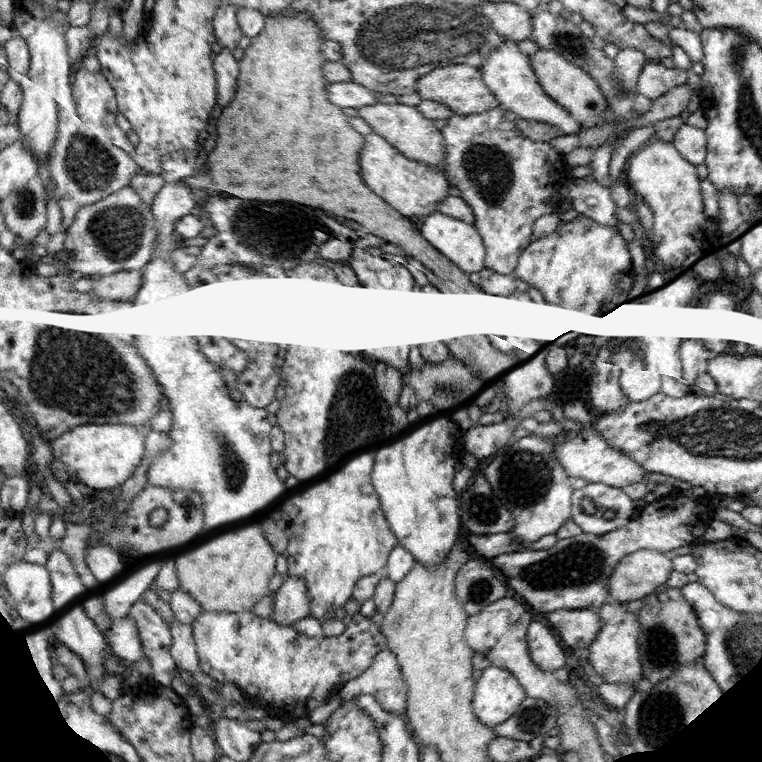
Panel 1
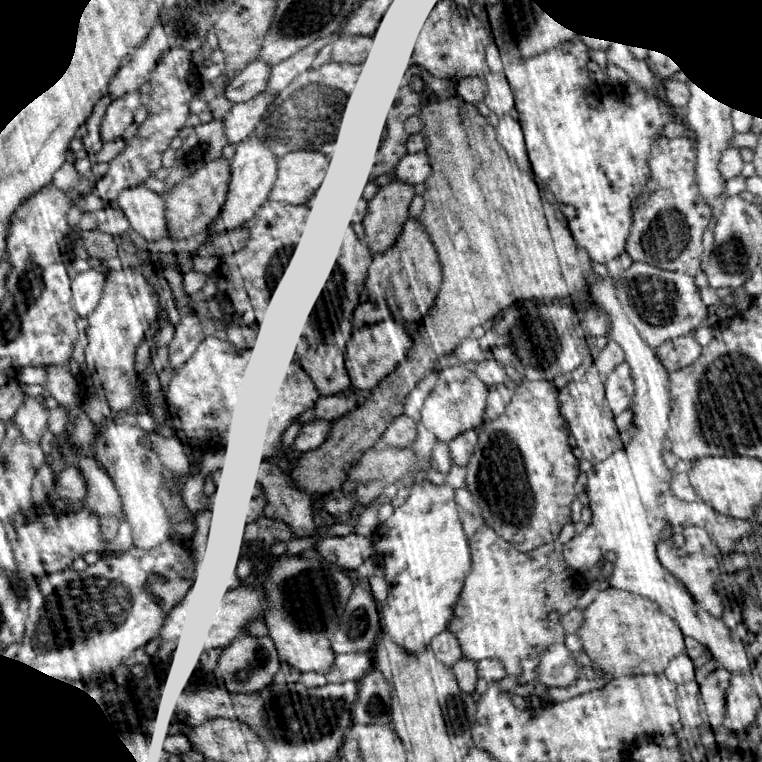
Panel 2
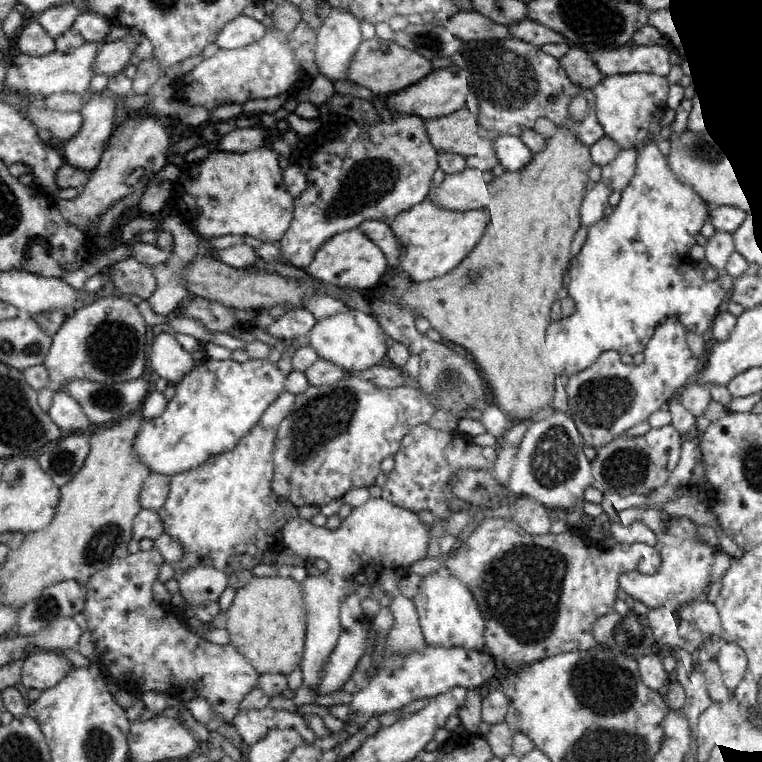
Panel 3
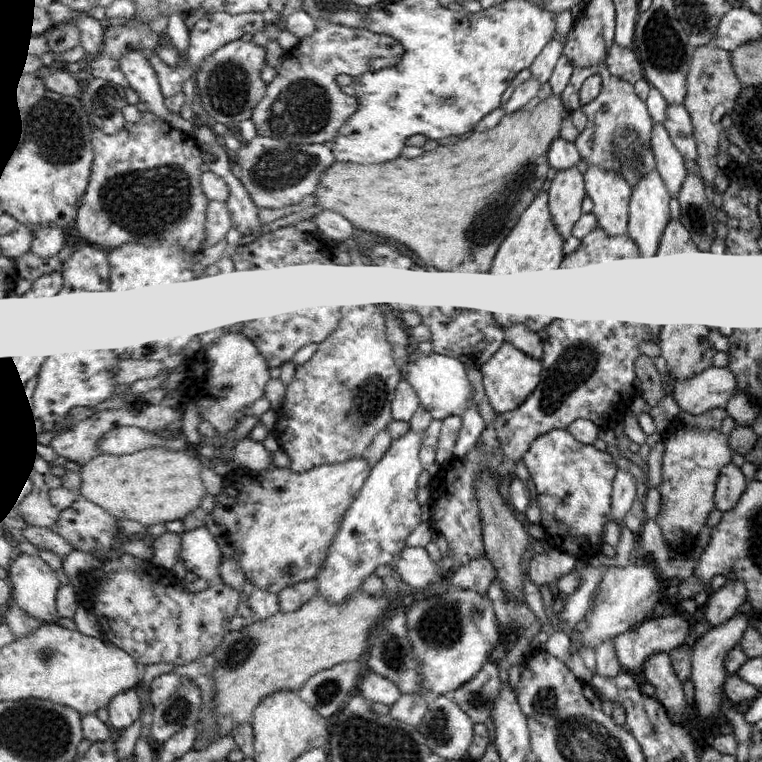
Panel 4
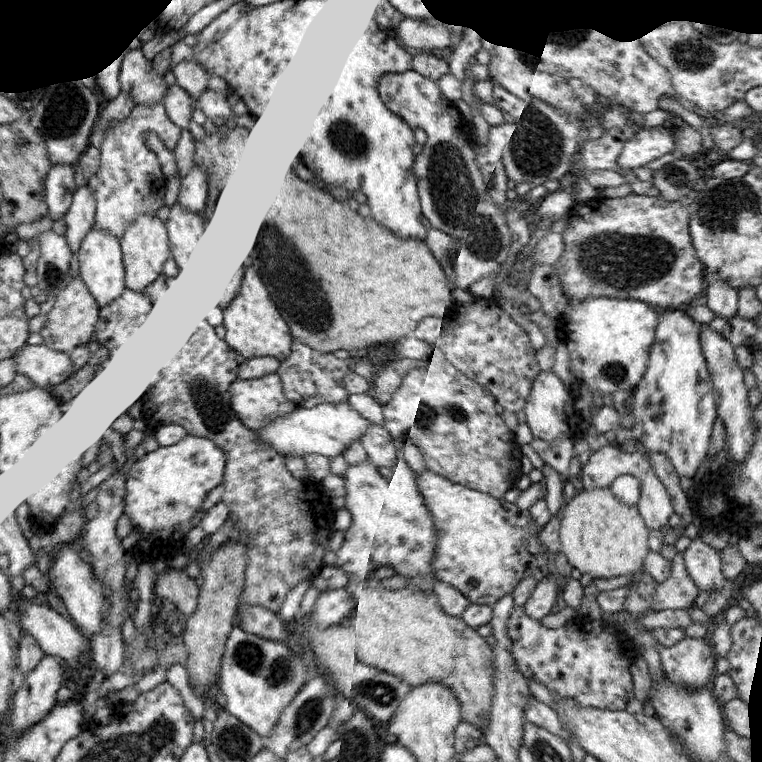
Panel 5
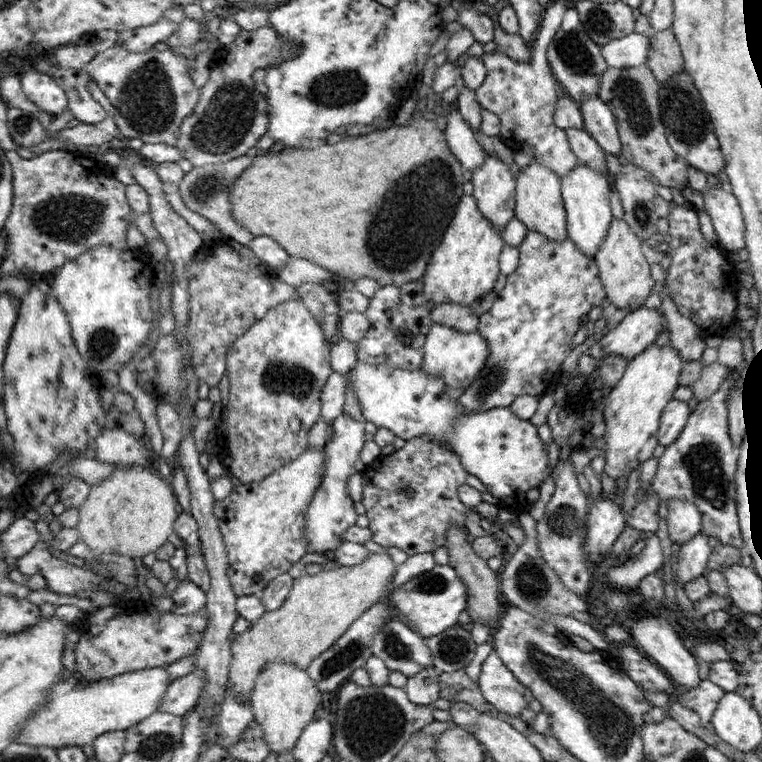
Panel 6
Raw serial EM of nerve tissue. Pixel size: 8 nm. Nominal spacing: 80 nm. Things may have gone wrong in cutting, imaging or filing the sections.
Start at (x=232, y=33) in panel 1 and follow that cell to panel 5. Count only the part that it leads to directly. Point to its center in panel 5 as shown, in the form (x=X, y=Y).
(x=189, y=76)

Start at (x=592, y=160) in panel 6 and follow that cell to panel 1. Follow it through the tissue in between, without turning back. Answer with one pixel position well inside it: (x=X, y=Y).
(x=511, y=22)

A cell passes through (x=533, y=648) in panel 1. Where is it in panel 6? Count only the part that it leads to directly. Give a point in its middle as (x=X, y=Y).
(x=313, y=745)

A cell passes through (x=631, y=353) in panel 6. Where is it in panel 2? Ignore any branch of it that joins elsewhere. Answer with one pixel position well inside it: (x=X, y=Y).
(x=146, y=209)

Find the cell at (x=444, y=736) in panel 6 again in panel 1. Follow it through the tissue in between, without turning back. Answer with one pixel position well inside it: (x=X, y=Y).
(x=637, y=575)

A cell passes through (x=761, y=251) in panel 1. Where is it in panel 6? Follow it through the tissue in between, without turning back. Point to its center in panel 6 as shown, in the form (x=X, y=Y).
(x=684, y=520)

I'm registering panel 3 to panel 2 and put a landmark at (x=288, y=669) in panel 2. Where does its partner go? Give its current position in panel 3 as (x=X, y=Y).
(x=39, y=373)

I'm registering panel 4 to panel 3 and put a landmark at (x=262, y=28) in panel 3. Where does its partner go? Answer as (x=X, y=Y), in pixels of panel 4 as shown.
(x=729, y=465)

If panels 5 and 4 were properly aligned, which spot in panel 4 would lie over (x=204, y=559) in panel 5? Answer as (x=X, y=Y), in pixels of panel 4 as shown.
(x=527, y=539)

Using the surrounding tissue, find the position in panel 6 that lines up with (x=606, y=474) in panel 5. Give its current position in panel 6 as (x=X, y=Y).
(x=121, y=459)

